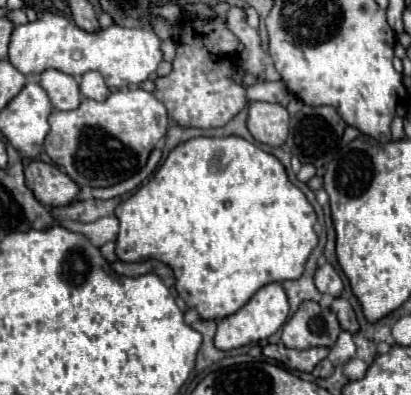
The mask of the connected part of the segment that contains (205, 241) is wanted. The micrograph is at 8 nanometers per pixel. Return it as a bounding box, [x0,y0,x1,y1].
[116,135,318,319]

